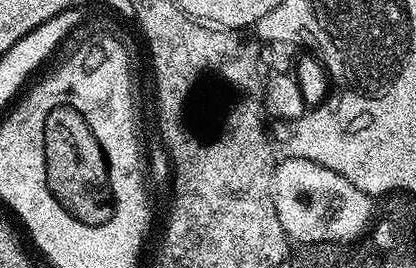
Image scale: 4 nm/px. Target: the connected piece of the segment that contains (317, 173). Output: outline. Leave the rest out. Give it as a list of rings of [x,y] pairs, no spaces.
[[[285,155],[284,161],[277,163],[272,169],[272,197],[274,210],[278,210],[278,222],[282,222],[282,230],[288,235],[289,241],[303,246],[314,242],[327,242],[340,239],[342,236],[353,236],[363,227],[368,215],[368,200],[360,195],[360,188],[354,186],[340,172],[330,170],[326,166],[317,168],[315,162],[306,158],[294,158]]]

